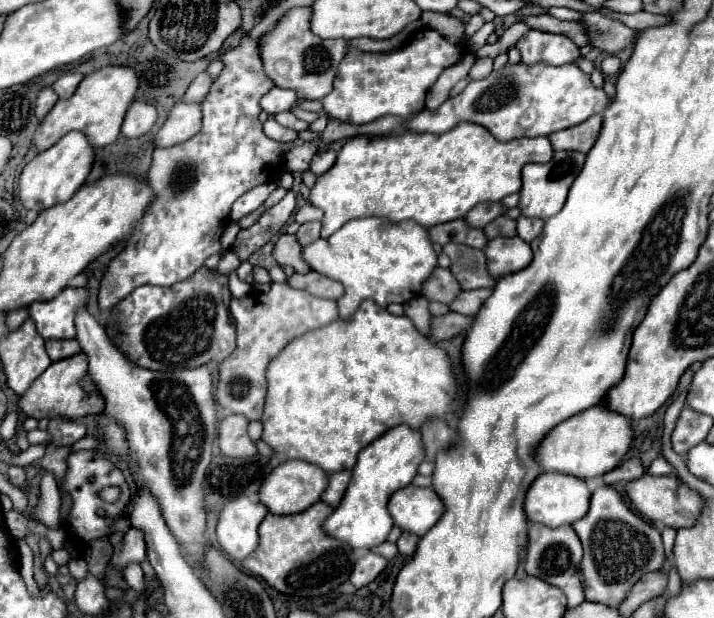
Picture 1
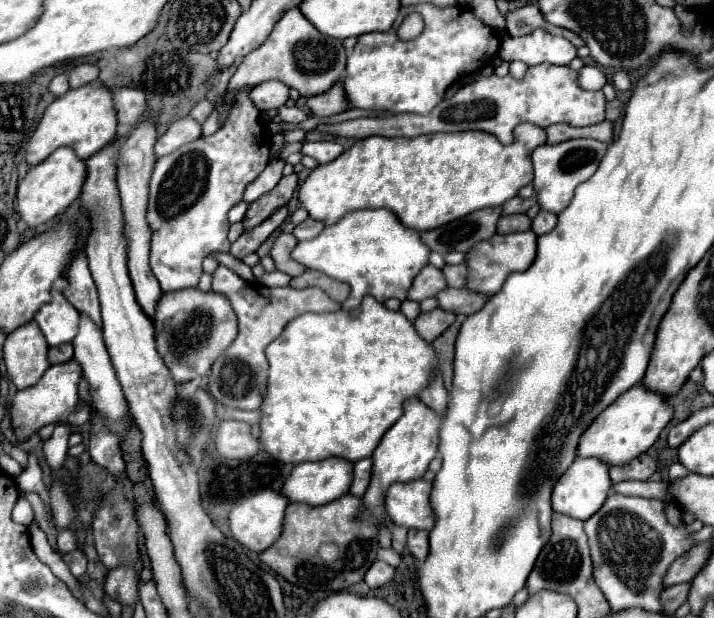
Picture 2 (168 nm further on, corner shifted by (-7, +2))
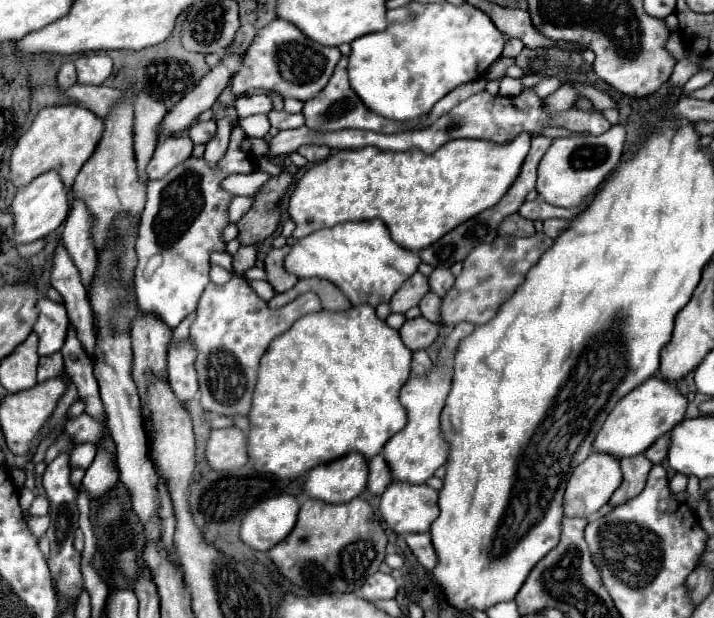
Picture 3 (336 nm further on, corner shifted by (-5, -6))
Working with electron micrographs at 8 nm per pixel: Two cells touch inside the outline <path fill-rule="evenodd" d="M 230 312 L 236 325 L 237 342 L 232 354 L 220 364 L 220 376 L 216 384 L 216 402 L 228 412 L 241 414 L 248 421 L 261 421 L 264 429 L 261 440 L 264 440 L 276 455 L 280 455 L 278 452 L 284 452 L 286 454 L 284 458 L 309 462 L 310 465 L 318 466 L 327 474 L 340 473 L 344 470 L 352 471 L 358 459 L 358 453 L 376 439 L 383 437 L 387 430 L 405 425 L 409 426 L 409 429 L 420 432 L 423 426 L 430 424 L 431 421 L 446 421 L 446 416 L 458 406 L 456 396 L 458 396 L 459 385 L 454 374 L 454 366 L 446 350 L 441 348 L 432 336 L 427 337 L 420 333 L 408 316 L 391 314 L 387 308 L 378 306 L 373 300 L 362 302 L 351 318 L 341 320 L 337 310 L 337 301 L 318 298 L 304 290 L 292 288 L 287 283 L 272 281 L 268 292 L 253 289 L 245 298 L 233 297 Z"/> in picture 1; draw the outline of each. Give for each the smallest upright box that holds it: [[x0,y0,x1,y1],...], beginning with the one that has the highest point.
[[216,281,339,421],[261,300,459,474]]

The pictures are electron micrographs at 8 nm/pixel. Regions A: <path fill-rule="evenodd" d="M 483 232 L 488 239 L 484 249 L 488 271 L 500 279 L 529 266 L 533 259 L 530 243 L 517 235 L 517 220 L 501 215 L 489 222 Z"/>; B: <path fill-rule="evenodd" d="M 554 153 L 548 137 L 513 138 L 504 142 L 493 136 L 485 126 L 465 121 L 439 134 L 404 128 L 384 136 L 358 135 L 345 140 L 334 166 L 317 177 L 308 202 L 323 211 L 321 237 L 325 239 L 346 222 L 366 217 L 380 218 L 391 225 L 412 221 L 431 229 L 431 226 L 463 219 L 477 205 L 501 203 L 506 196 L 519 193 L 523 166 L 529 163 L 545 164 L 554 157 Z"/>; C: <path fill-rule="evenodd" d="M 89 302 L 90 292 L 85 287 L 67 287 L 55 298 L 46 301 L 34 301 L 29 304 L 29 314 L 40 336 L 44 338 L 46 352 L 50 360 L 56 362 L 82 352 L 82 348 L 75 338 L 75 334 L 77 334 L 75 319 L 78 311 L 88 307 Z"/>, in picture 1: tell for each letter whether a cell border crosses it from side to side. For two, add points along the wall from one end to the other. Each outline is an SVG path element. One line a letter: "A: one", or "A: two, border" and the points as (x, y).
A: two, border (517, 235), (498, 235), (488, 241)
B: one
C: two, border (74, 337), (51, 338), (45, 341)

